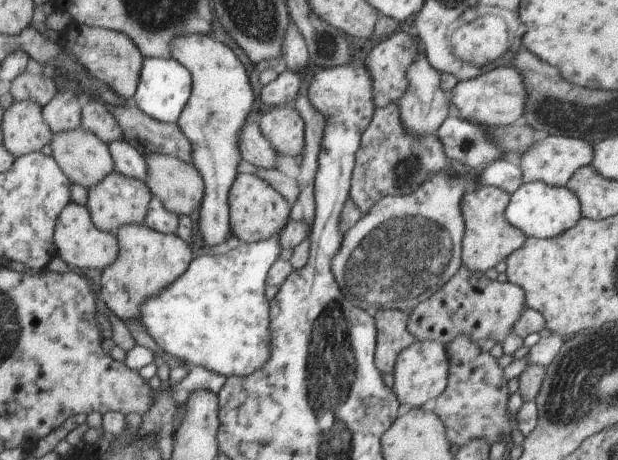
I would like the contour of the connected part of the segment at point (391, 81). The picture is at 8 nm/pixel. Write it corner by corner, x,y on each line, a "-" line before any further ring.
399,28
388,38
375,45
366,55
363,65
368,74
372,76
372,100
375,108
397,104
398,99
404,97
404,93
408,89
408,67
417,57
419,48
418,37
414,32
412,30
403,32
403,29

